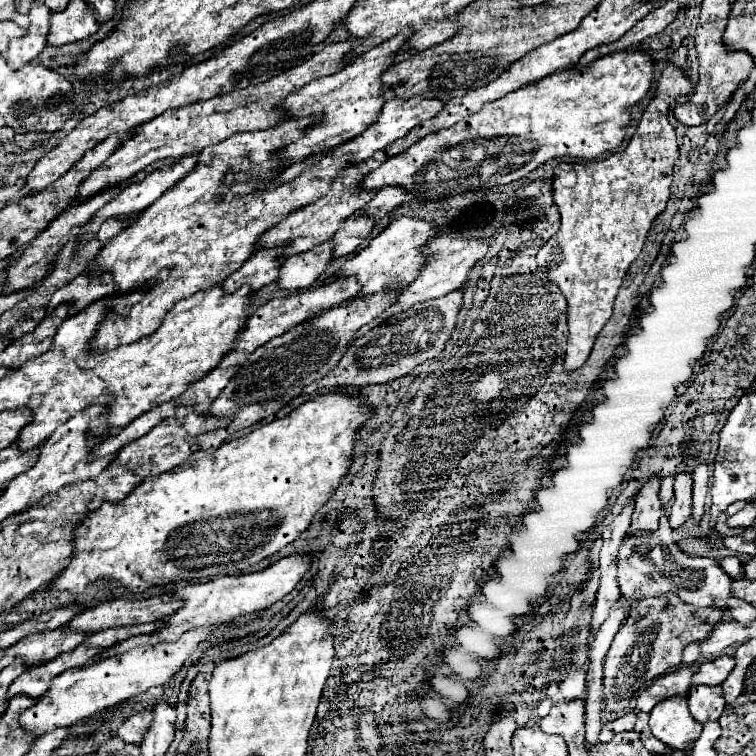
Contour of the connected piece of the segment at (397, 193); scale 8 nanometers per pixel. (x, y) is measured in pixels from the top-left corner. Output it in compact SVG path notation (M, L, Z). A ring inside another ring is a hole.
M388 185L388 187L382 187L376 197L364 207L366 215L374 221L380 221L384 215L388 215L394 207L402 205L406 201L406 189L400 187L400 185Z

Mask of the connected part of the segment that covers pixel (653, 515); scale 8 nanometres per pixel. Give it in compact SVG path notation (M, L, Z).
M652 477L636 495L632 523L628 527L630 535L636 531L656 531L658 529L658 519L662 515L660 501L658 501L658 489L660 489L660 479Z

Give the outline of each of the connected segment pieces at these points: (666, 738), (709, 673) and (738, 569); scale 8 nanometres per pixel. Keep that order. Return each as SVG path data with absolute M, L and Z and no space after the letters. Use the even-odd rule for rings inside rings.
M670 697L652 709L650 729L670 749L688 749L700 737L702 723L690 715L684 697Z
M724 653L718 659L700 665L700 671L694 675L694 683L720 685L722 681L726 681L726 677L734 669L734 665L736 665L734 663L734 653Z
M724 557L724 559L720 561L720 565L726 569L726 573L728 573L732 579L742 577L742 573L744 573L744 565L742 565L742 561L740 561L738 557Z

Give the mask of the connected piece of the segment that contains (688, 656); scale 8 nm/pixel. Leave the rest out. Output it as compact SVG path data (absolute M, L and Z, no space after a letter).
M694 642L688 645L686 649L684 649L684 657L682 657L682 663L684 665L692 665L692 663L696 663L698 659L700 659L700 645L698 642Z

